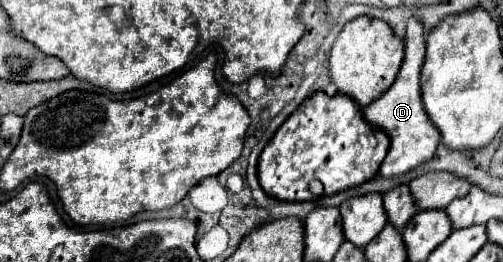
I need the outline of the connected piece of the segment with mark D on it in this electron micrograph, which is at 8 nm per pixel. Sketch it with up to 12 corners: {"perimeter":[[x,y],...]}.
{"perimeter":[[409,18],[395,84],[363,110],[391,138],[389,178],[427,162],[441,142],[423,108],[425,26]]}

